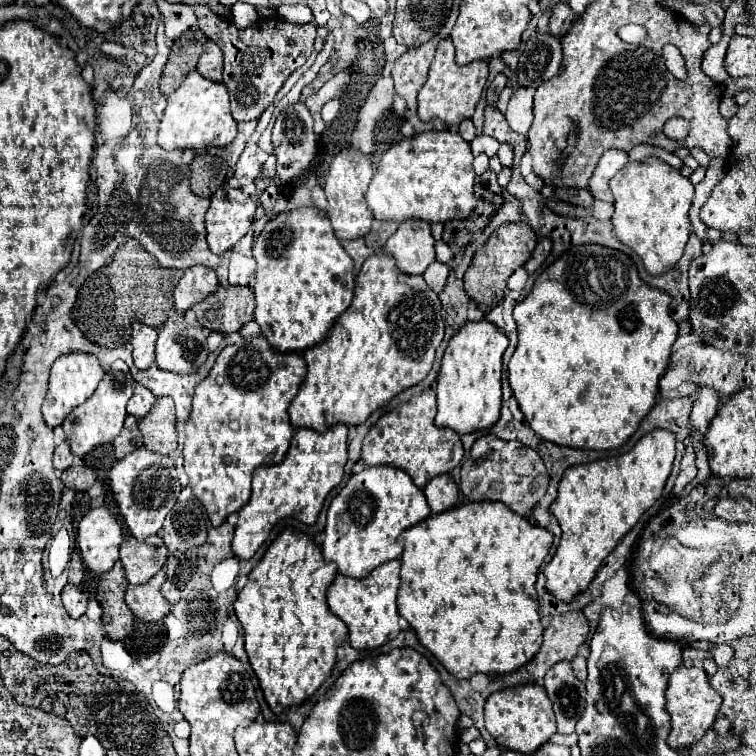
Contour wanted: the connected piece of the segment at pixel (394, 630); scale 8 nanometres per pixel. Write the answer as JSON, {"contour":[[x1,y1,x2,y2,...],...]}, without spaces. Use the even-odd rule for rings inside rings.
{"contour":[[388,561,380,567,376,567,368,577,354,579,348,575,338,573,332,585,328,587,328,607,332,613,336,613,348,627,350,645,354,649,376,649,388,641,392,641,400,633,400,613,396,607,396,595,398,595,398,573,400,573,400,561]]}

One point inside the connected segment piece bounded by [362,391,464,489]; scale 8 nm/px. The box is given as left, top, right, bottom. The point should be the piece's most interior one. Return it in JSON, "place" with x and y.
{"place":[406,437]}

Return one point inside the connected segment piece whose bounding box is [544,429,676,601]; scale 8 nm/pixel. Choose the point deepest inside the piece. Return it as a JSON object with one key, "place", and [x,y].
{"place":[598,503]}

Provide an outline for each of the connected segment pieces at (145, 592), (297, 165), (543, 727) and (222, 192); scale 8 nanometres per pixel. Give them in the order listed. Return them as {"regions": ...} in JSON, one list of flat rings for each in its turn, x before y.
{"regions":[[[166,569,158,571,150,581,142,585,128,585,126,603,138,619,160,621,168,615,170,603,164,599,160,587,166,581]],[[298,101,280,111,272,129,272,143,282,183,308,169,316,155,316,135,312,131,312,115,304,103]],[[534,683,506,687,502,691,492,693,484,705,484,721,488,733,498,741,500,747,508,747,522,753,534,753,556,733,552,703,544,693,544,687]],[[220,187,212,195,206,213,206,233,212,253,220,255,232,249,250,229,254,221,256,203,234,187]]]}

